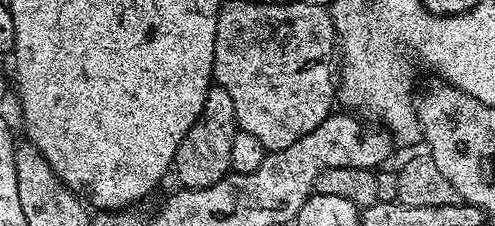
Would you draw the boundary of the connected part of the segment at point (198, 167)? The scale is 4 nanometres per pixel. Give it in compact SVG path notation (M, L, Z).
M212 85L205 96L205 104L201 104L201 116L185 132L185 140L175 153L173 174L179 177L178 185L184 190L196 190L197 188L209 188L217 184L226 174L231 173L229 155L233 148L233 136L237 133L235 113L233 112L233 100L225 88Z

